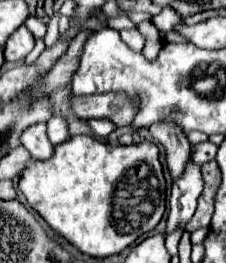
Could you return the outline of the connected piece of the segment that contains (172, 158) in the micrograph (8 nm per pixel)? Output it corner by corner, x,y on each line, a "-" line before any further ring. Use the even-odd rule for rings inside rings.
158,122
158,124
150,126
150,134
164,148
166,164
168,164
172,180
178,180
186,172
186,166
190,160
190,144
188,144
184,132
178,130
178,126

